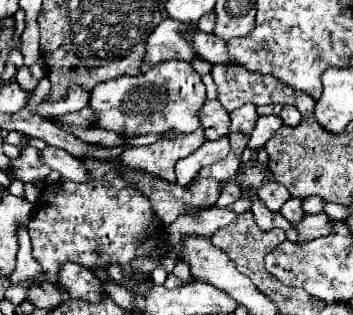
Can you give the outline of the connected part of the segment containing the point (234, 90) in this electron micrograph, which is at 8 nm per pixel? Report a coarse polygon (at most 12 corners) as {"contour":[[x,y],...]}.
{"contour":[[214,66],[218,100],[244,104],[296,106],[304,118],[314,100],[244,66]]}

